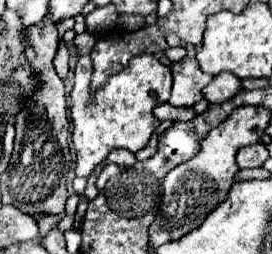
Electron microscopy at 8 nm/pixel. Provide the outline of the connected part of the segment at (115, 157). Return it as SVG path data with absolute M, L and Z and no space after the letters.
M115 149L110 152L104 163L116 163L120 166L125 166L125 168L129 168L129 166L134 166L136 162L137 160L135 155L128 150Z

